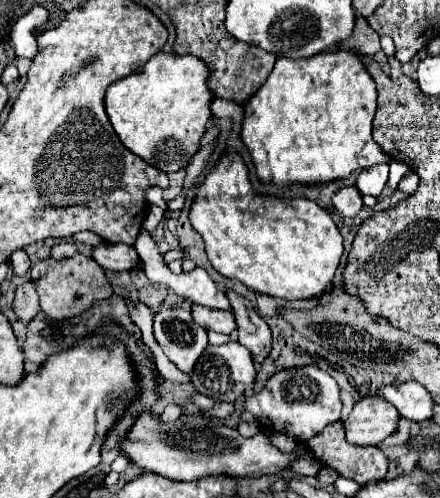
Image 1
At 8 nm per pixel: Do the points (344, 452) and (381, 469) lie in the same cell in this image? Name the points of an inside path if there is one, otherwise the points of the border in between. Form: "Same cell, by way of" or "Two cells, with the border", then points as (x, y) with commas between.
Same cell, by way of (376, 452)

